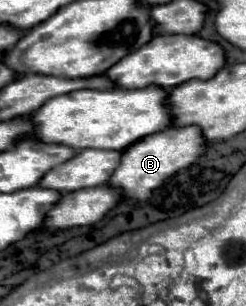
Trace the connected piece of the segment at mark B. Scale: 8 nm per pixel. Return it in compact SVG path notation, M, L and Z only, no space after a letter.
M171 126L163 132L149 134L137 144L131 144L121 158L119 168L113 172L109 184L123 190L123 196L135 200L147 200L155 188L183 168L189 168L207 150L207 140L197 126Z

